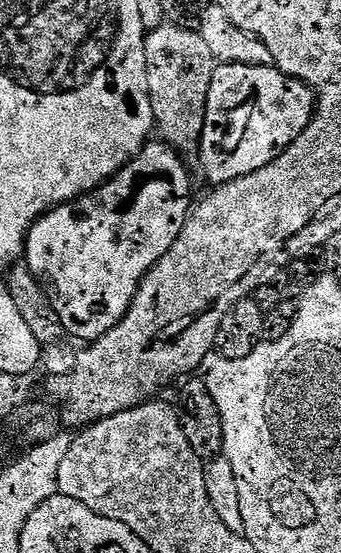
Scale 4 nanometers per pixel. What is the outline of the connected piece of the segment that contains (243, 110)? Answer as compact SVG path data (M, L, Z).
M232 62L215 69L209 86L205 126L198 145L202 170L212 186L230 182L234 178L248 176L276 160L302 135L314 116L316 94L298 78L288 76L273 64L249 66Z

